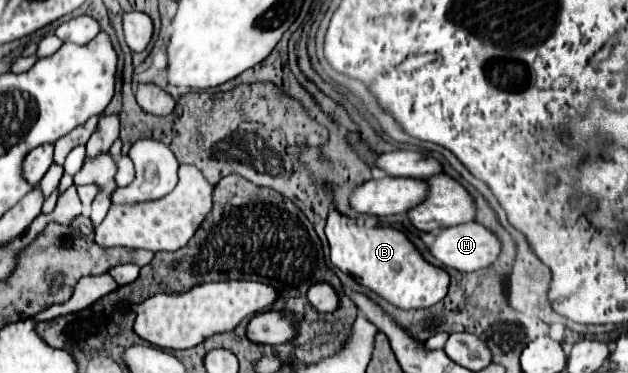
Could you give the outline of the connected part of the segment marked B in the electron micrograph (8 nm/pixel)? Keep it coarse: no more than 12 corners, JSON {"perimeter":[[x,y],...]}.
{"perimeter":[[331,209],[325,235],[343,273],[401,309],[447,295],[447,271],[397,229]]}

